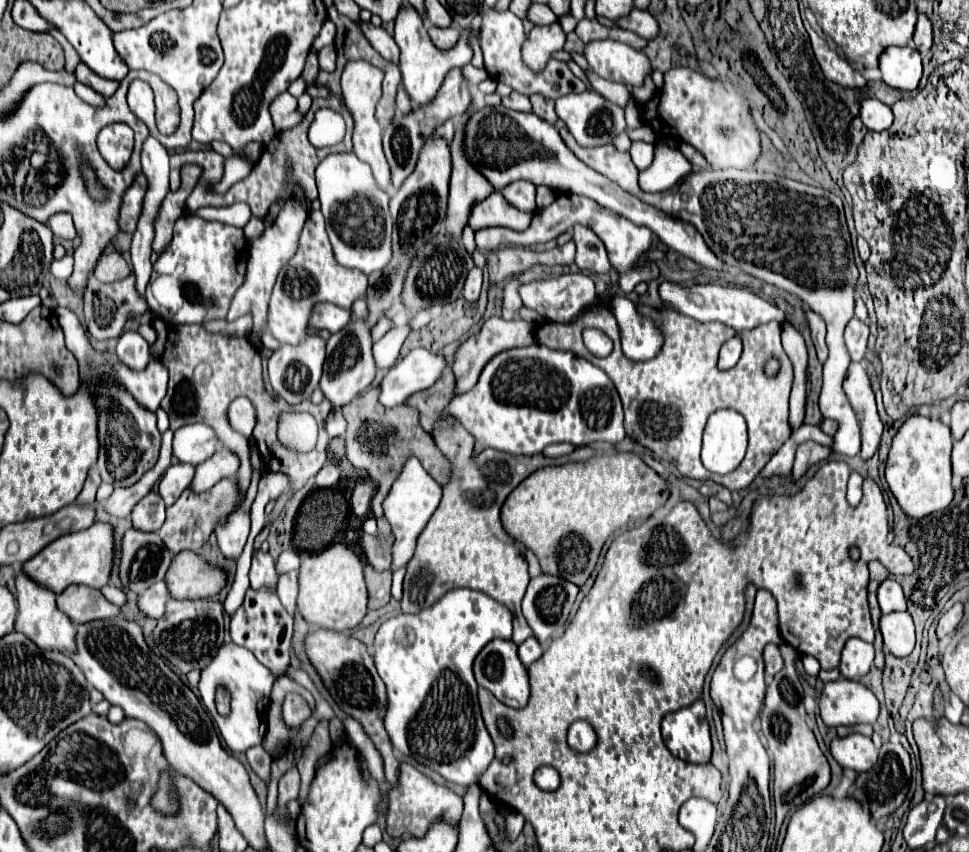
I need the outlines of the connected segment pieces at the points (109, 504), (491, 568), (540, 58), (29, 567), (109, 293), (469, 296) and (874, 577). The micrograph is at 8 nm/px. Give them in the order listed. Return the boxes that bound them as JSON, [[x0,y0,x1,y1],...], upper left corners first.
[[103,431,173,517],[401,421,599,645],[523,21,565,71],[23,523,113,595],[85,275,147,339],[463,267,483,301],[869,561,889,609]]

